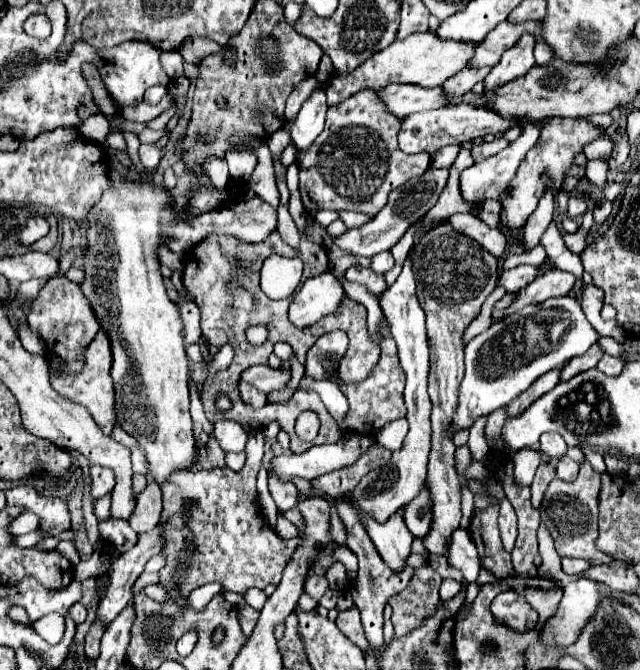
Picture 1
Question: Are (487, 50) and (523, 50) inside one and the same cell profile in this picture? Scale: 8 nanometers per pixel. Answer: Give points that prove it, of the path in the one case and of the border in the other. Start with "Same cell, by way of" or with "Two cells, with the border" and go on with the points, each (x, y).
Two cells, with the border (490, 69), (499, 63), (501, 56), (509, 48), (512, 48), (517, 40), (521, 39), (523, 32), (533, 33), (536, 36), (536, 41)

